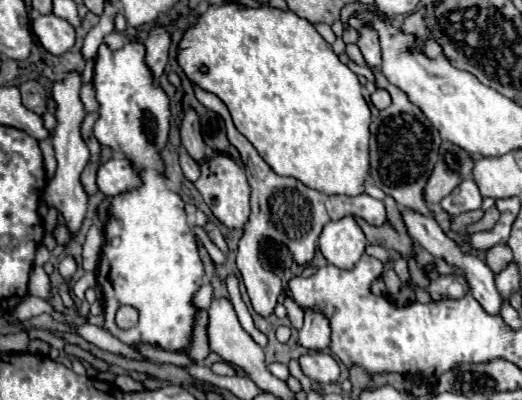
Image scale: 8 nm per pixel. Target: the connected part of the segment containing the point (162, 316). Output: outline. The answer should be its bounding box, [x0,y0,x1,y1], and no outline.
[94,43,204,351]

